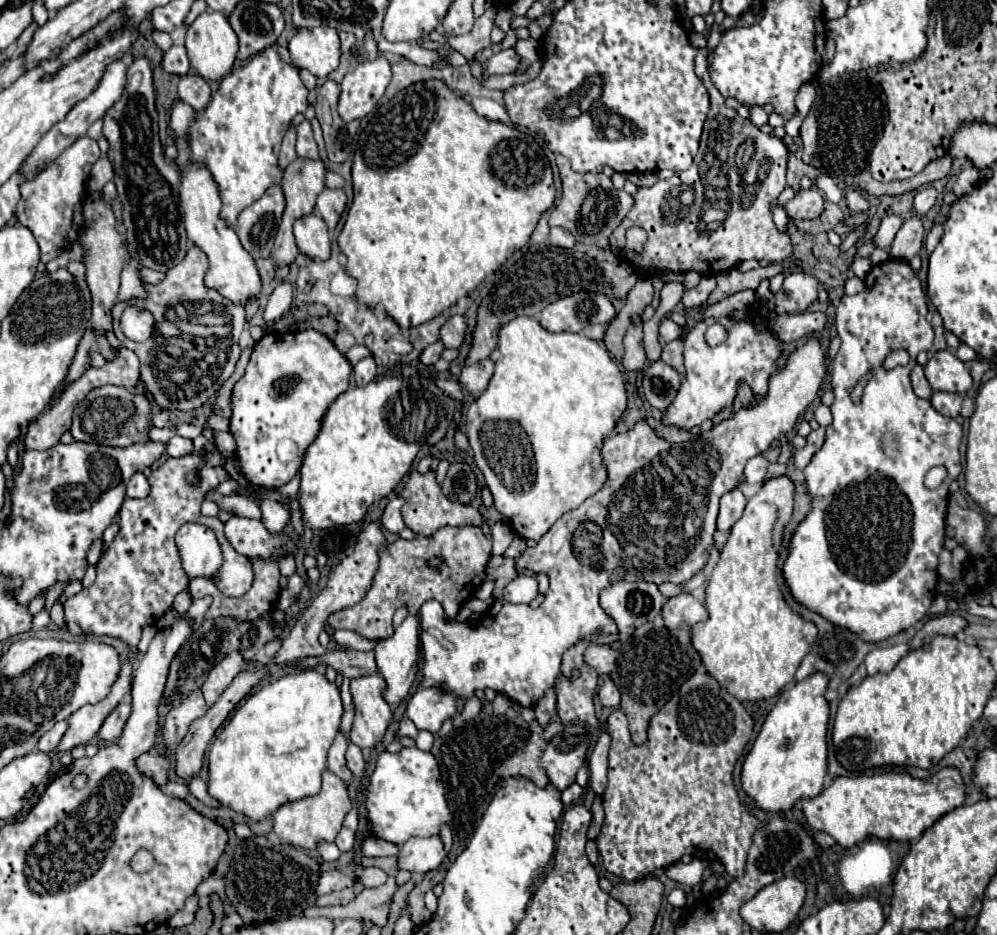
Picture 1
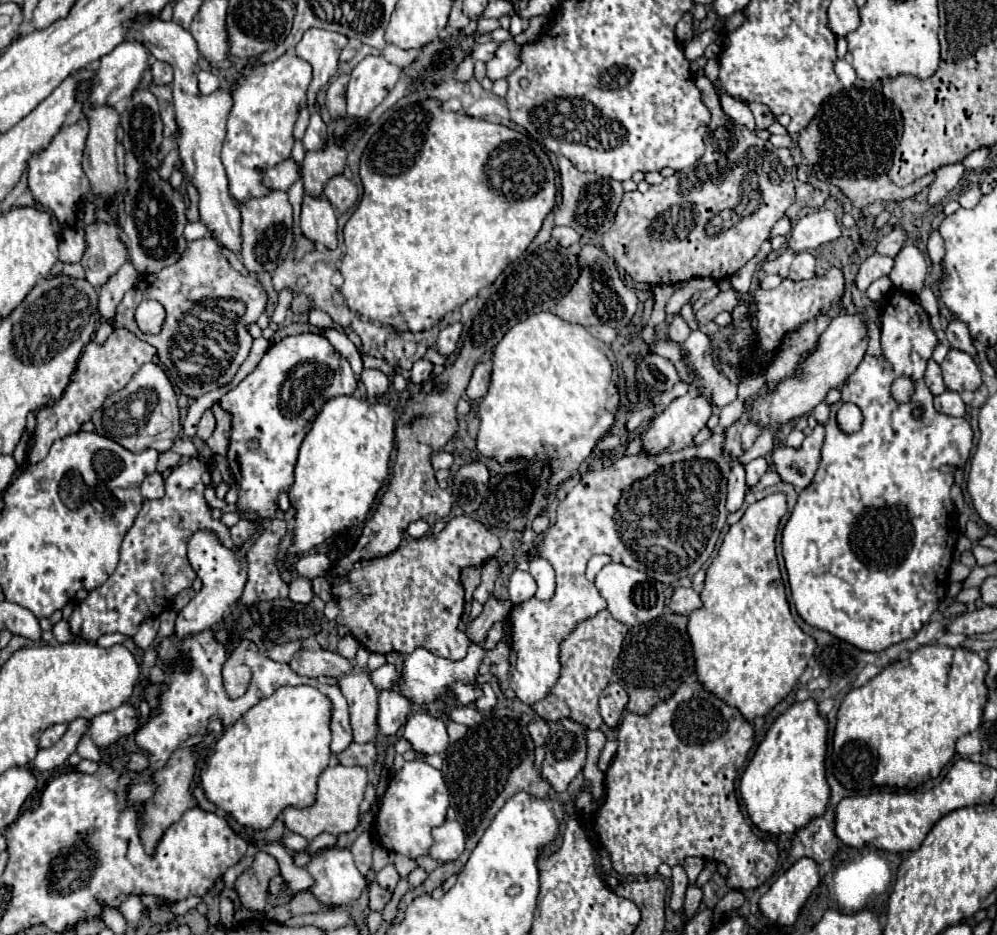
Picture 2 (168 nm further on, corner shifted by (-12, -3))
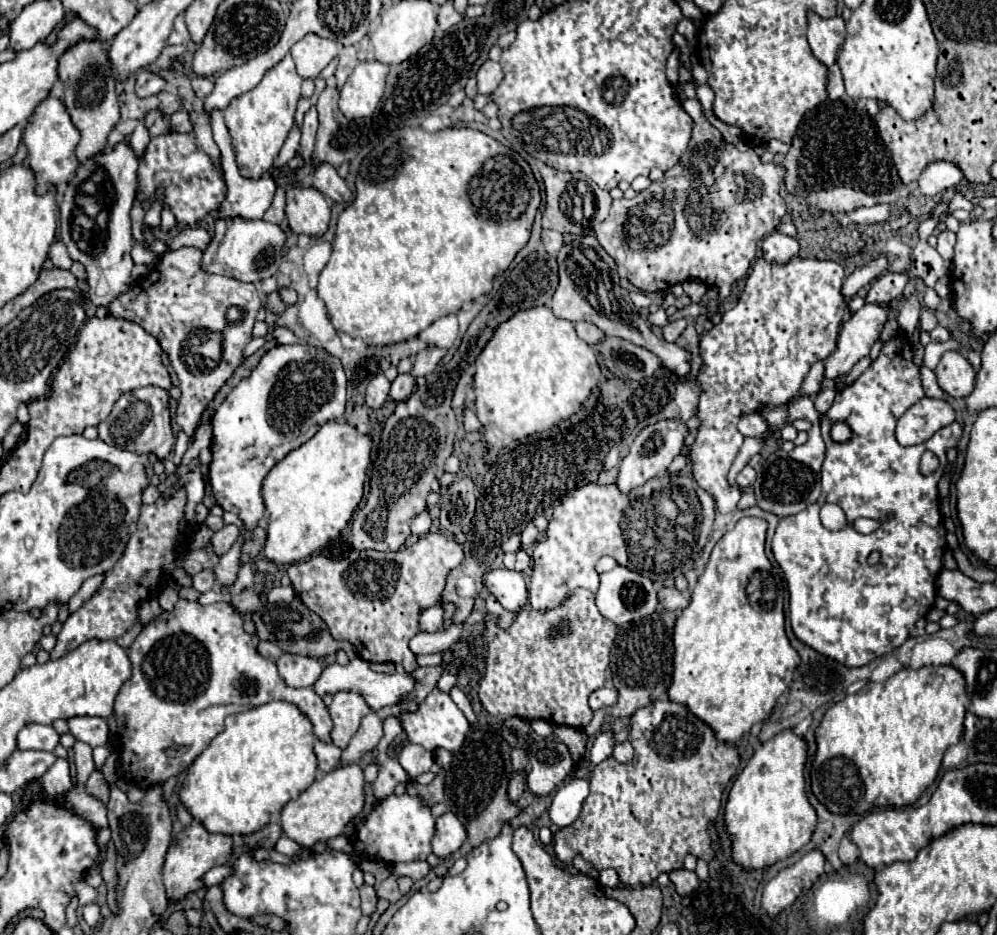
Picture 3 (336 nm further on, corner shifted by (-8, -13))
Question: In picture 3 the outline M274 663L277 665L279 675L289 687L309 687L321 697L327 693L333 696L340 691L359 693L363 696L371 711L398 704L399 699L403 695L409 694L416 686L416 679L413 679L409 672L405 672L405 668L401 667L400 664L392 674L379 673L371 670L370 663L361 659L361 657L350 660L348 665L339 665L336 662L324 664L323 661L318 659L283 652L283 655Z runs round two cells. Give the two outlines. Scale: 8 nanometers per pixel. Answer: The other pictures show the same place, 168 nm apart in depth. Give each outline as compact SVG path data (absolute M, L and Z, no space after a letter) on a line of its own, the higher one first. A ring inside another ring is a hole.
M284 652L274 663L285 684L293 688L312 688L323 672L324 665L318 659Z
M355 657L350 660L348 665L339 665L339 663L324 664L323 672L316 683L313 683L312 689L323 697L325 694L335 695L340 691L352 691L359 693L363 696L367 705L371 711L380 710L385 706L394 706L398 704L399 699L405 694L409 694L413 687L416 686L416 679L413 679L409 672L405 672L405 668L395 668L394 673L385 674L371 670L370 663L361 659L361 657Z

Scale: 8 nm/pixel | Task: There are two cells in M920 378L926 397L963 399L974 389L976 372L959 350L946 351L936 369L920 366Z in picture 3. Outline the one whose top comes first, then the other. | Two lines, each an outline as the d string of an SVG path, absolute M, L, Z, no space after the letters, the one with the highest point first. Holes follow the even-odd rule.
M959 350L946 351L934 373L946 396L963 399L974 389L976 372Z
M924 364L921 365L920 378L926 397L946 399L946 393L939 387L939 382L937 381L934 370L929 369L929 367Z

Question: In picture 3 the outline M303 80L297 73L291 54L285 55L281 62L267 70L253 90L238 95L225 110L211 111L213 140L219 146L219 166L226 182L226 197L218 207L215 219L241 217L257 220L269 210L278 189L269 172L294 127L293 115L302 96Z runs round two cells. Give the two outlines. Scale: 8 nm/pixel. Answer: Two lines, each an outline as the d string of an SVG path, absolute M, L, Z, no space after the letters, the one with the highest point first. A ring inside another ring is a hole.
M291 54L285 55L281 62L267 70L253 90L238 95L224 110L225 124L229 129L233 155L241 176L260 179L270 172L279 150L294 127L293 115L297 101L302 96L303 80L297 73Z
M213 110L209 116L213 140L215 140L220 150L219 166L222 168L222 174L224 174L226 182L226 197L218 207L215 219L241 217L242 219L257 220L263 218L263 214L269 210L269 206L273 202L273 196L275 196L276 189L278 189L273 176L270 176L269 173L262 175L260 179L241 176L238 165L236 165L236 158L233 155L229 129L225 124L224 110Z

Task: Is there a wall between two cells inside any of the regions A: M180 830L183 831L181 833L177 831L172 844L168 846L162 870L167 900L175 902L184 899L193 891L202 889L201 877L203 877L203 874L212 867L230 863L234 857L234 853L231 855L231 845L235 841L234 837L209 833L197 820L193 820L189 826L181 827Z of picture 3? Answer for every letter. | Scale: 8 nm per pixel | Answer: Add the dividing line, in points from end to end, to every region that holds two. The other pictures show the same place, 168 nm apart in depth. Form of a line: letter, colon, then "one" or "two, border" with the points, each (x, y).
A: one

